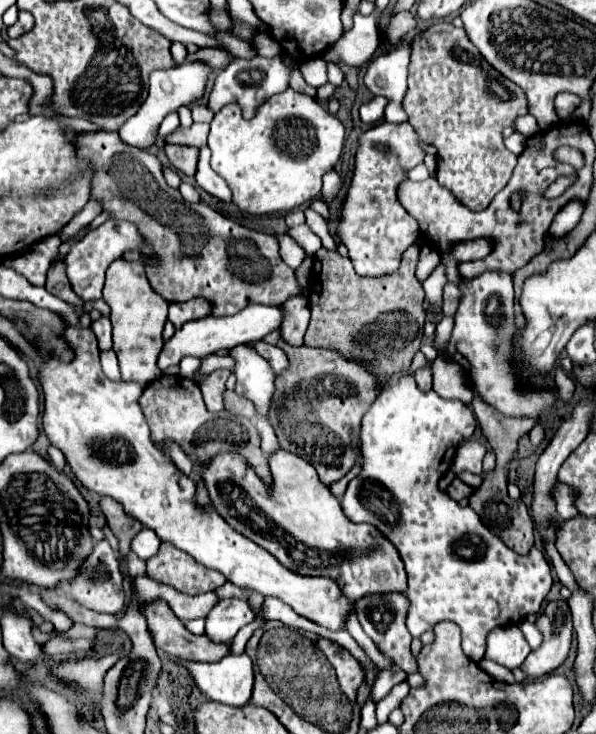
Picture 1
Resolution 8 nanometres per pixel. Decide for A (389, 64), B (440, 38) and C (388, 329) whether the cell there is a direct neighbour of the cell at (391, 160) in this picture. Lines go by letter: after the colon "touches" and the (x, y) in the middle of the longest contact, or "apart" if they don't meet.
A: touches (394, 123)
B: touches (414, 129)
C: touches (380, 275)

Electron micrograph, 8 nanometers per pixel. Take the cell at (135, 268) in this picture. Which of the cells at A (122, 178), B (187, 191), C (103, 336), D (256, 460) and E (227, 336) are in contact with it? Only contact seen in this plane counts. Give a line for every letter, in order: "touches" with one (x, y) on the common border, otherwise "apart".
A: touches (153, 288)
B: apart
C: touches (111, 332)
D: touches (152, 381)
E: touches (157, 357)

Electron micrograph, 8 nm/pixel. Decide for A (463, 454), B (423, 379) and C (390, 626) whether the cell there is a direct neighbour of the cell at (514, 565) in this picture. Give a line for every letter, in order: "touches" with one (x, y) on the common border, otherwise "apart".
A: touches (457, 450)
B: touches (437, 393)
C: touches (406, 615)

